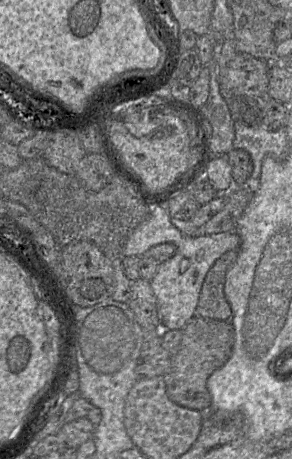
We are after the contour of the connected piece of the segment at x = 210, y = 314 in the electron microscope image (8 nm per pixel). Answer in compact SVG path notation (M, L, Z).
M238 250L224 253L206 274L199 295L195 316L221 321L231 321L232 310L225 298L224 285L226 273L234 264Z

